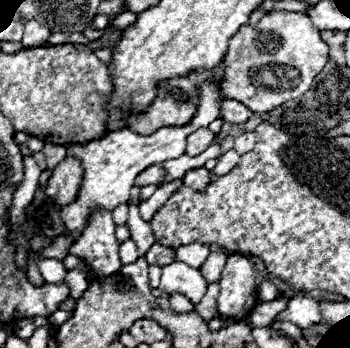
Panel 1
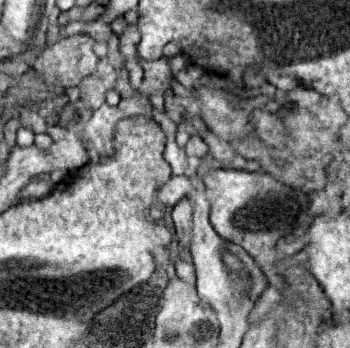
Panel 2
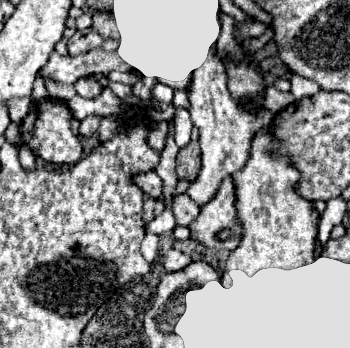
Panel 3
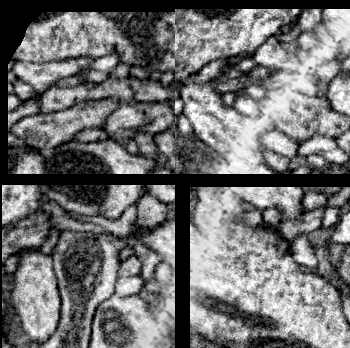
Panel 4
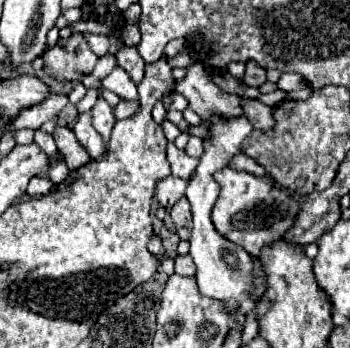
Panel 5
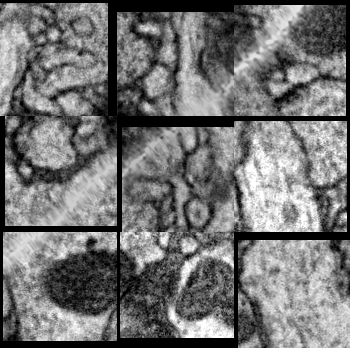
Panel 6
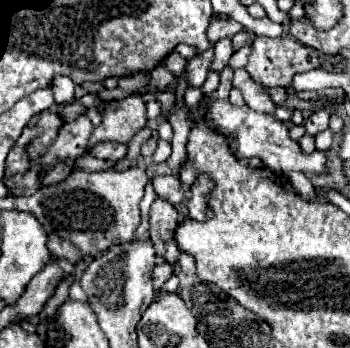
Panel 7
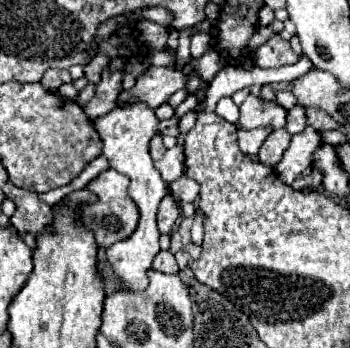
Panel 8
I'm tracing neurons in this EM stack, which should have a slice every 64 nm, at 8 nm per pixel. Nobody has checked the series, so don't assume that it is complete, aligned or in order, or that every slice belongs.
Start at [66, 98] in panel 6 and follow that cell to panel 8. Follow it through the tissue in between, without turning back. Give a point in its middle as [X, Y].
[284, 98]

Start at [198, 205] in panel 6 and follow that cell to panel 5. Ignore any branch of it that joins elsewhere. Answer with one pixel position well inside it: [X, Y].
[181, 213]

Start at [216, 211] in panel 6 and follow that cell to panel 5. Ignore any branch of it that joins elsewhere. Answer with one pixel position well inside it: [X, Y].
[251, 212]

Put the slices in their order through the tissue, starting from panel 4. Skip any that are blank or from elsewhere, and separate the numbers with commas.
4, 7, 2, 5, 8, 1, 3, 6

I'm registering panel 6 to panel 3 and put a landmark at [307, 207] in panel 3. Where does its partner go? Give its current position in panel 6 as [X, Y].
[311, 196]

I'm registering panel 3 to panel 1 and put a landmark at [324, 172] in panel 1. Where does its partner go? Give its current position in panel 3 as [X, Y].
[72, 282]

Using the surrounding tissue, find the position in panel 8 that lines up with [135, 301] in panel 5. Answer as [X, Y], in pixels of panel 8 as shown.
[214, 301]

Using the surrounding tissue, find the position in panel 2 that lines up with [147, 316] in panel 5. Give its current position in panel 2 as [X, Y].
[147, 316]

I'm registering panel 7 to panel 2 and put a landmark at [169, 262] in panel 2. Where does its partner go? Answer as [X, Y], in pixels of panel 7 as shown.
[180, 262]

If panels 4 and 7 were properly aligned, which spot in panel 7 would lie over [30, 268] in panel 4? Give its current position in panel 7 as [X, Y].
[66, 312]

